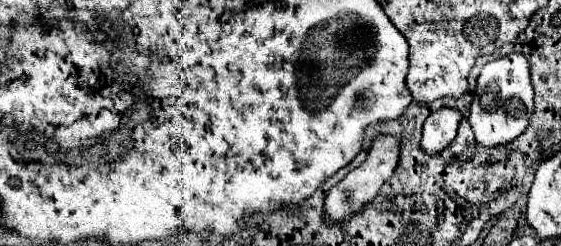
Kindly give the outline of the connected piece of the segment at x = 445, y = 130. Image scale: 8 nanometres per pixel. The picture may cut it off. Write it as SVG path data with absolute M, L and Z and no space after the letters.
M439 109L431 113L423 127L421 149L427 155L435 155L443 151L457 135L457 125L461 121L461 113L457 109Z

